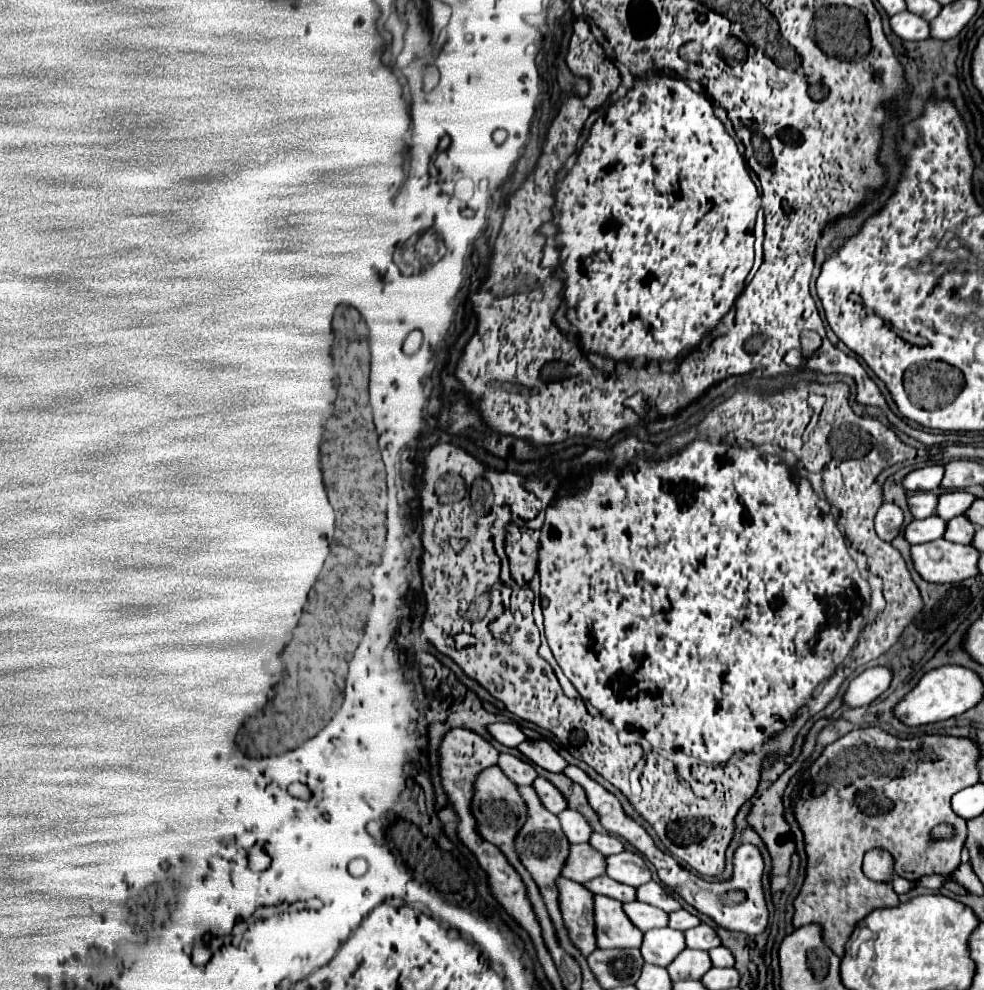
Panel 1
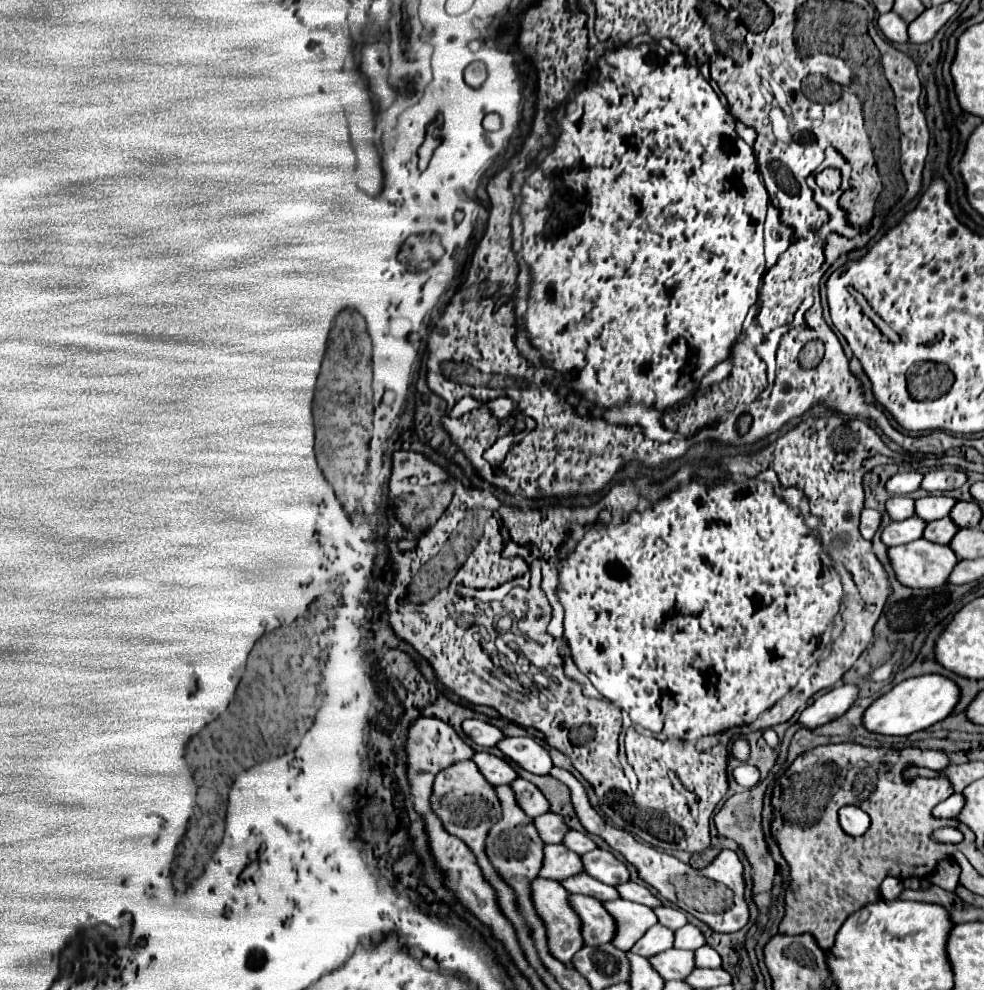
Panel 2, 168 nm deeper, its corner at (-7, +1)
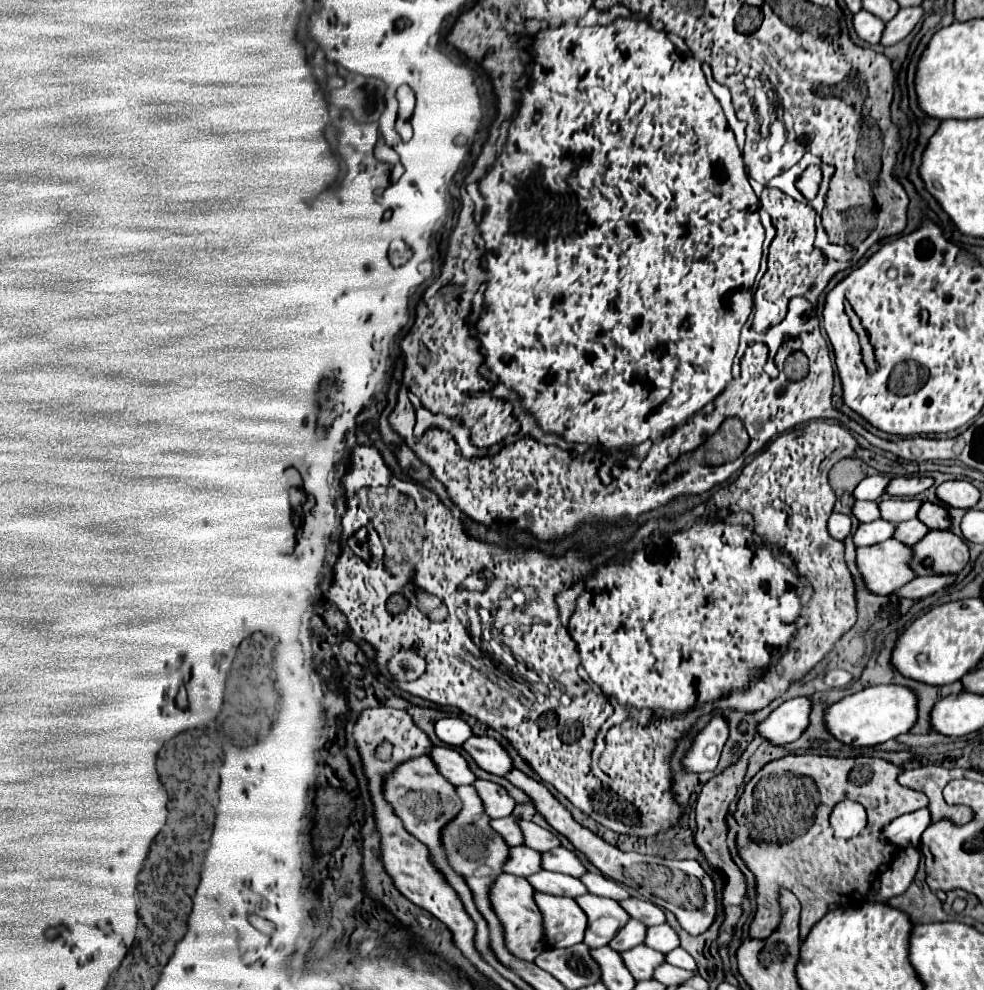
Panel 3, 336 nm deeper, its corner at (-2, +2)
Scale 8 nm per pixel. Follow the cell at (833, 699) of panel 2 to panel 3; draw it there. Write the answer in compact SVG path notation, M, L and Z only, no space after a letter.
M797 697L781 703L769 717L757 725L757 735L767 739L771 745L789 745L801 737L809 723L811 701Z

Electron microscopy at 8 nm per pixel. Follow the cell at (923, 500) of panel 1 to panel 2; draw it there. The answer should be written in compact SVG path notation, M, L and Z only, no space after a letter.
M892 496L888 500L888 516L892 520L906 520L906 518L912 518L916 514L916 506L914 506L914 498L910 496Z

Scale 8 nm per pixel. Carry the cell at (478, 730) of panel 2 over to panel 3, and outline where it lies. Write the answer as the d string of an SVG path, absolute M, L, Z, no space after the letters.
M447 717L447 719L439 719L435 723L435 735L447 743L449 747L459 747L463 745L473 733L471 733L471 727L463 721L463 719L453 719L453 717Z

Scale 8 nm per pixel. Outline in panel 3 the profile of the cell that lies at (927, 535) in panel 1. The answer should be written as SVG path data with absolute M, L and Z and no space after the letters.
M871 521L871 523L861 523L855 533L853 533L853 543L855 547L865 547L865 545L875 545L879 541L887 541L893 537L895 525L889 521Z

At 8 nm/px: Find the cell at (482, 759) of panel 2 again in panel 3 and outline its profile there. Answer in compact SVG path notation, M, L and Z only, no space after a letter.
M447 745L441 747L431 747L431 753L427 753L427 757L431 757L431 761L435 761L435 767L439 769L439 773L443 773L443 777L447 777L447 781L451 781L451 785L469 785L475 781L473 771L469 769L467 761L463 759L463 755Z

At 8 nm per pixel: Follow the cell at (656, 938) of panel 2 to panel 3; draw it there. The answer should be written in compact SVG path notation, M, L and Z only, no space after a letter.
M629 919L627 925L623 925L623 929L619 929L619 935L615 935L613 941L609 941L609 945L613 945L611 949L615 951L627 951L635 945L641 945L645 939L645 925L637 919Z

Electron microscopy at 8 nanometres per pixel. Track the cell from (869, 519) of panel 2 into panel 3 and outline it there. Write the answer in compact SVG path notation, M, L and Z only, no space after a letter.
M833 513L833 515L827 519L827 531L831 533L831 537L837 537L839 541L845 539L845 537L851 533L851 517L849 517L849 515Z

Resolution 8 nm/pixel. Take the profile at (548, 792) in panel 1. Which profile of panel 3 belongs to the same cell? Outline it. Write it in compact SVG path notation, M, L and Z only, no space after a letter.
M475 781L473 787L475 787L475 791L479 793L479 797L483 801L483 811L491 819L511 815L513 807L515 807L515 801L505 793L503 787L499 787L491 781Z

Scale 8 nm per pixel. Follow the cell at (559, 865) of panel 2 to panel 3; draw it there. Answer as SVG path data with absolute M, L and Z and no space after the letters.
M525 845L511 847L511 857L503 863L503 873L511 873L517 877L529 877L531 873L541 871L541 853L529 849Z

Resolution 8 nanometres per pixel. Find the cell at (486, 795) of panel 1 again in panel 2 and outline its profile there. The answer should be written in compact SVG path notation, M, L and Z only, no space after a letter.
M458 762L436 776L432 792L432 808L442 818L444 828L462 838L468 848L482 858L486 854L488 830L500 820L500 800L496 798L496 788L480 774L474 762Z

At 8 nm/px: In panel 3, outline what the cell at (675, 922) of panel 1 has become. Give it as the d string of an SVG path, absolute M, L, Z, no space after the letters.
M629 897L629 899L623 899L619 901L619 905L637 921L643 921L643 925L661 925L665 923L665 915L663 911L653 905L651 901L645 901L641 897Z

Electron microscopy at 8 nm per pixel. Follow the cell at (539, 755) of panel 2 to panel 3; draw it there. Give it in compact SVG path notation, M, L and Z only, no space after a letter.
M469 737L461 749L487 773L505 775L513 769L507 751L491 737Z

